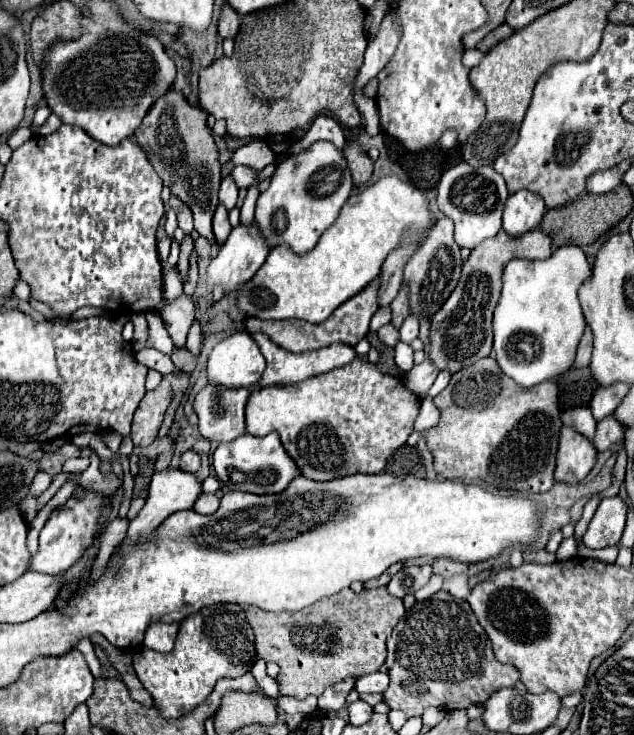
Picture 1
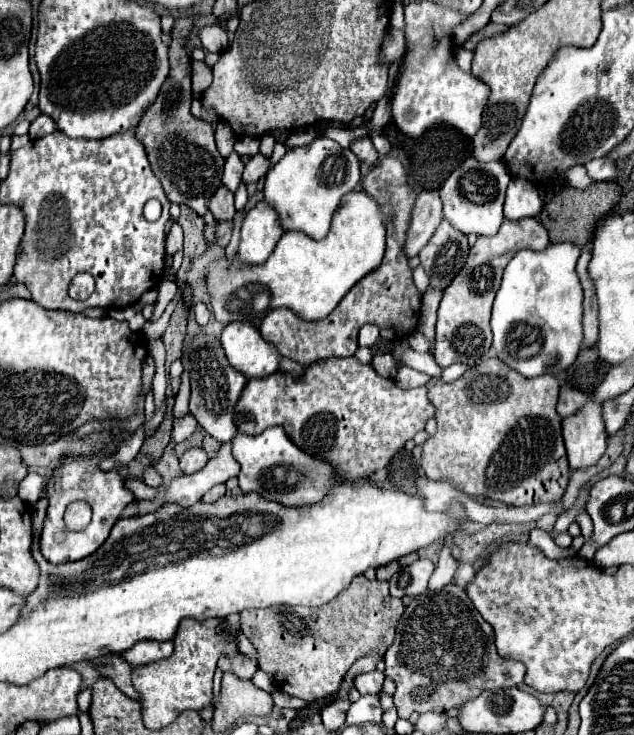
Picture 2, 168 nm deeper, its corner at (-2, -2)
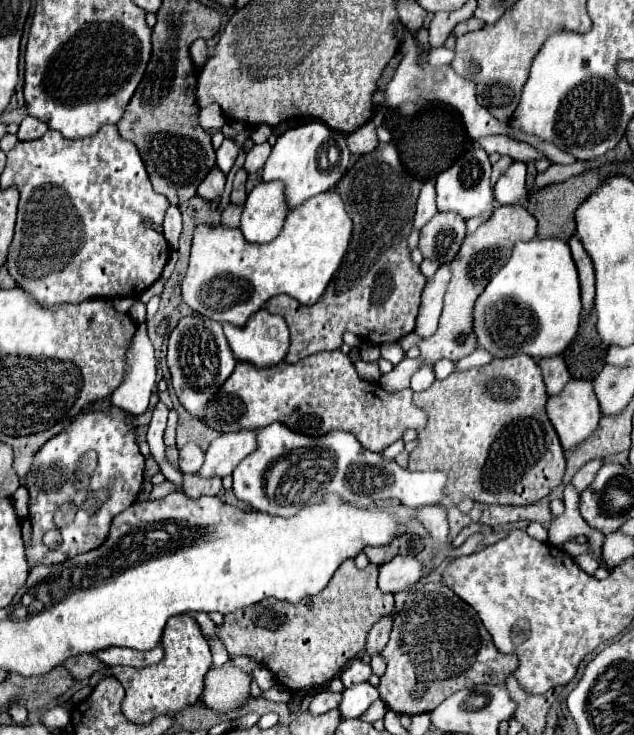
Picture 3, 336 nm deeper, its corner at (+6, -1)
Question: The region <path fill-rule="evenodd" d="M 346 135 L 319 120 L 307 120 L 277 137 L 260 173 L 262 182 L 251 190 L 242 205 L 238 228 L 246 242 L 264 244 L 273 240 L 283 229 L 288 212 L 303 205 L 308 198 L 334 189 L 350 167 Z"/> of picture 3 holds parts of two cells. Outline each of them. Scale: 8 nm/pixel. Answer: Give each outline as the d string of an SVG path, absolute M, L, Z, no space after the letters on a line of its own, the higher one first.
M307 120L277 137L271 155L265 161L260 173L262 183L282 182L288 210L295 210L308 198L334 189L350 167L350 151L346 133L329 128L319 120Z
M259 182L242 205L239 230L251 244L267 243L280 234L288 210L282 182Z

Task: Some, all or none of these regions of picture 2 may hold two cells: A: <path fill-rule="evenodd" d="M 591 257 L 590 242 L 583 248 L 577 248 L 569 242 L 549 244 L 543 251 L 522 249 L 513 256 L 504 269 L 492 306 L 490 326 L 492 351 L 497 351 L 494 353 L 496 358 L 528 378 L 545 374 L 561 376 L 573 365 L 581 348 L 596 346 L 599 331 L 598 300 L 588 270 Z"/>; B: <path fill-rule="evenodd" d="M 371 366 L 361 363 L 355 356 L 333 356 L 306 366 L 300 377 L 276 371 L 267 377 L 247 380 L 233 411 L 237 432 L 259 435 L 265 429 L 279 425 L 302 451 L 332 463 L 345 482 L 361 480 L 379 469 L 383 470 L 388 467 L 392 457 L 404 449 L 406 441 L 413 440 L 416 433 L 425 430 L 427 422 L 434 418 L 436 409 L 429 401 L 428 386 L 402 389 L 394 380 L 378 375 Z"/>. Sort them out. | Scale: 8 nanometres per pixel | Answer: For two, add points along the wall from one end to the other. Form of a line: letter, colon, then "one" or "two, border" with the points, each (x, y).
A: two, border (580, 248), (575, 269), (583, 292), (582, 347)
B: one

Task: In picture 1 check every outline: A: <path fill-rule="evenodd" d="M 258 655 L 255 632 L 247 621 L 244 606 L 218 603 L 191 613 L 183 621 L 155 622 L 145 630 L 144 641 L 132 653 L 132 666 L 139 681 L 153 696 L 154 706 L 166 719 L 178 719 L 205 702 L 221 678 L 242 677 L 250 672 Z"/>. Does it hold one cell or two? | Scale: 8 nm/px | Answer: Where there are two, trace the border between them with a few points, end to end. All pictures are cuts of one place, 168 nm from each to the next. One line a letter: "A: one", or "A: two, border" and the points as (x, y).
A: two, border (180, 622), (170, 650), (161, 652), (145, 645), (142, 646)

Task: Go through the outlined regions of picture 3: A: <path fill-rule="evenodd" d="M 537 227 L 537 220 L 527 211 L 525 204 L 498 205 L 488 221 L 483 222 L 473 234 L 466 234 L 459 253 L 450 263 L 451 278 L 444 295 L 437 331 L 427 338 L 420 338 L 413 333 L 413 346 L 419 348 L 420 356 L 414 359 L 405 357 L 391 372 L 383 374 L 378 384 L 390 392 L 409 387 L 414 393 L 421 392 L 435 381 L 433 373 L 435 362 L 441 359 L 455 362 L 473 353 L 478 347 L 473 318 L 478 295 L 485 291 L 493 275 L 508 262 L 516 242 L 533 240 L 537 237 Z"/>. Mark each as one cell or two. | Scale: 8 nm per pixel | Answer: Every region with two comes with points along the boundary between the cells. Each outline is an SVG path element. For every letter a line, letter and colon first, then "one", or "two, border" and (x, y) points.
A: two, border (432, 365), (424, 364), (410, 378), (410, 387)

